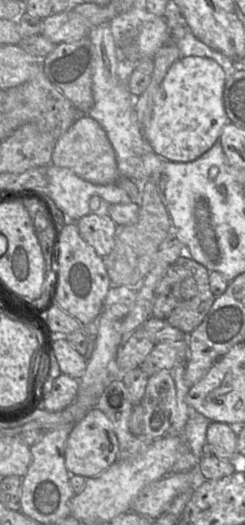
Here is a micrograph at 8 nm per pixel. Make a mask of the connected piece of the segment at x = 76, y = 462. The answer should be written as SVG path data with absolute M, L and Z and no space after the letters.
M94 407L71 429L65 445L65 466L71 475L94 477L118 460L118 452L119 444L112 422Z

